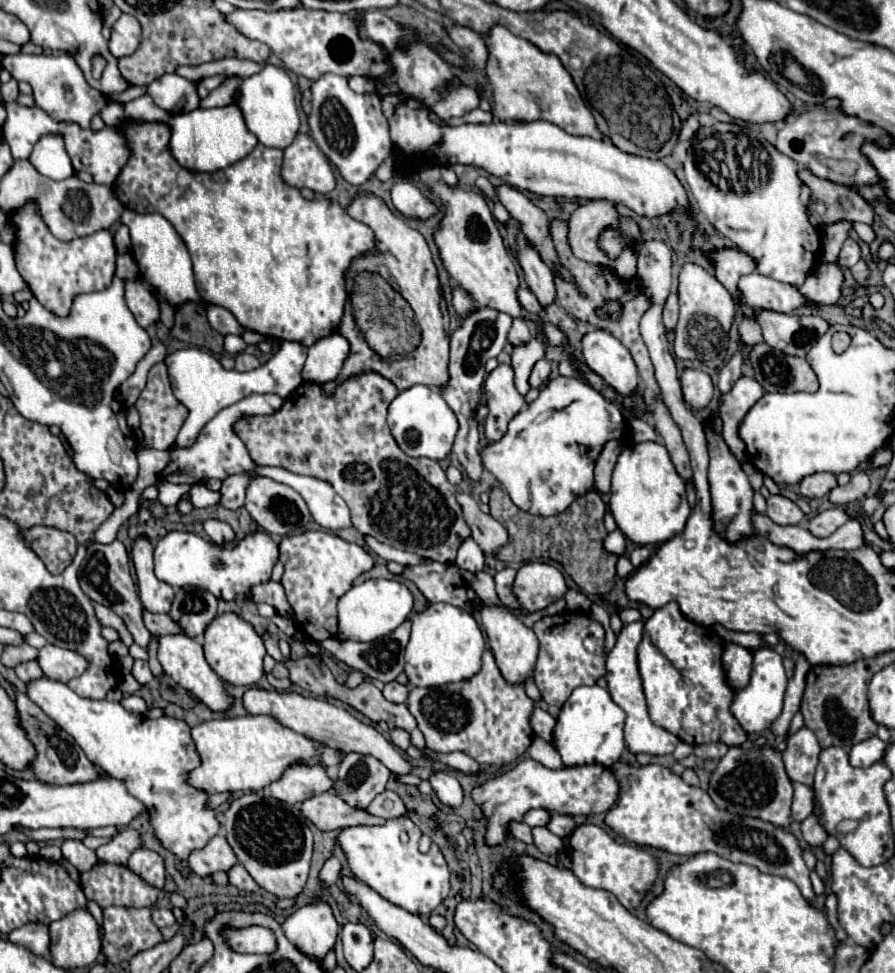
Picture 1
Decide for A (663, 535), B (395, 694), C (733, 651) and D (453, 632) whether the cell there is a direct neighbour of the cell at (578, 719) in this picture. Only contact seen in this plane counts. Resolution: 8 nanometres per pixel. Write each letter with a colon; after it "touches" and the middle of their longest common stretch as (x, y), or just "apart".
A: apart
B: apart
C: apart
D: apart

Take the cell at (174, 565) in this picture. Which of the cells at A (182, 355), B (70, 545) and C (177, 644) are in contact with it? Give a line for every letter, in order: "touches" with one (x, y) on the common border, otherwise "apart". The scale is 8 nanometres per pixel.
A: apart
B: apart
C: apart

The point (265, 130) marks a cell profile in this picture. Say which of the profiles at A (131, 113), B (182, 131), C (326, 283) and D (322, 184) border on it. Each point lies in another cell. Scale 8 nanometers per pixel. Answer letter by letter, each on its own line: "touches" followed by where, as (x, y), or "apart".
A: apart
B: touches (241, 115)
C: touches (270, 146)
D: touches (293, 140)

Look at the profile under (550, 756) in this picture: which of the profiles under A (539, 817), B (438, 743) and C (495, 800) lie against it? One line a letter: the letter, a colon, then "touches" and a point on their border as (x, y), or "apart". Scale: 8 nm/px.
A: apart
B: touches (530, 743)
C: touches (542, 764)

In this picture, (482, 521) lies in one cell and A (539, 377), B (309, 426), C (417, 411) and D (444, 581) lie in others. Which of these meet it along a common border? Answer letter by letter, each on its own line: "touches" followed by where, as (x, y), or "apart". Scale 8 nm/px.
A: apart
B: touches (462, 514)
C: apart
D: apart

